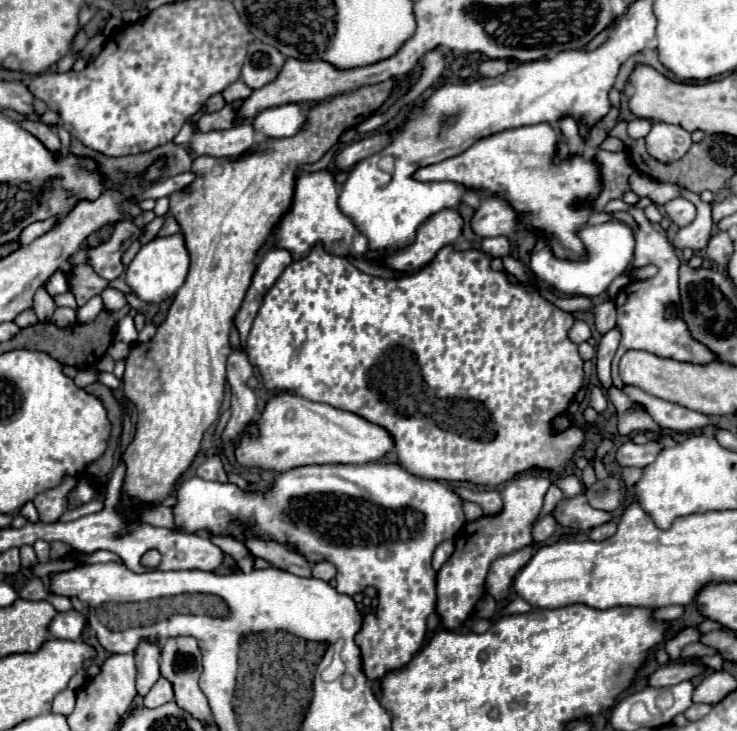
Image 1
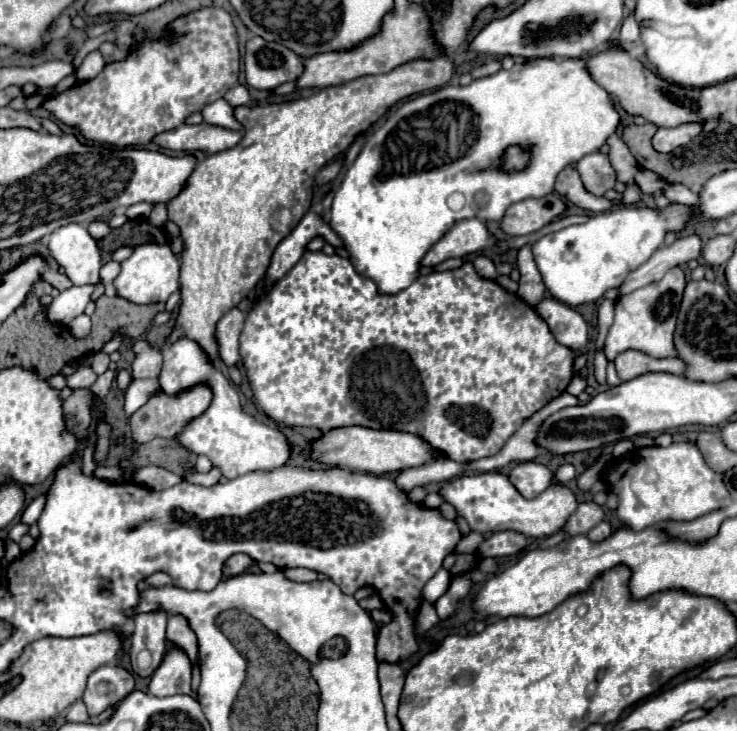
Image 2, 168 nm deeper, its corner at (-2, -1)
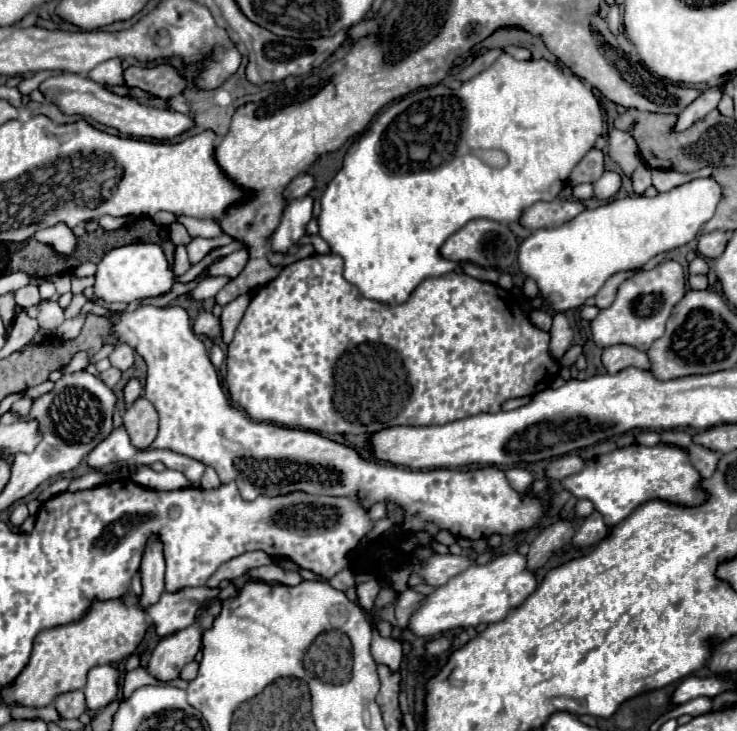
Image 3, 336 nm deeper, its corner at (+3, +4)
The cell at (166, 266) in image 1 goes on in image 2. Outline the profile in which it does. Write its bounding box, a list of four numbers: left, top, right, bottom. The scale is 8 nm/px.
[114,244,180,304]

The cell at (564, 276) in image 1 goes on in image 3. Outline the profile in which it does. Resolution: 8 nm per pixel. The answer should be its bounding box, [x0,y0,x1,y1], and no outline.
[517,177,721,313]

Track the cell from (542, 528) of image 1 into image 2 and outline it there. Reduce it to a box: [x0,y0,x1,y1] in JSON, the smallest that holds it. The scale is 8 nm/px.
[478,530,528,558]

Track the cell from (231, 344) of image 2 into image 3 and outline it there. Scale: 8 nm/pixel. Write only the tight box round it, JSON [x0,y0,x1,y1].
[193,309,221,337]

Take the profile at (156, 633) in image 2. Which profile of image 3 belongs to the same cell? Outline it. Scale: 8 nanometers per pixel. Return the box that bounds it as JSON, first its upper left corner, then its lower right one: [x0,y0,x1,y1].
[139,535,165,607]

